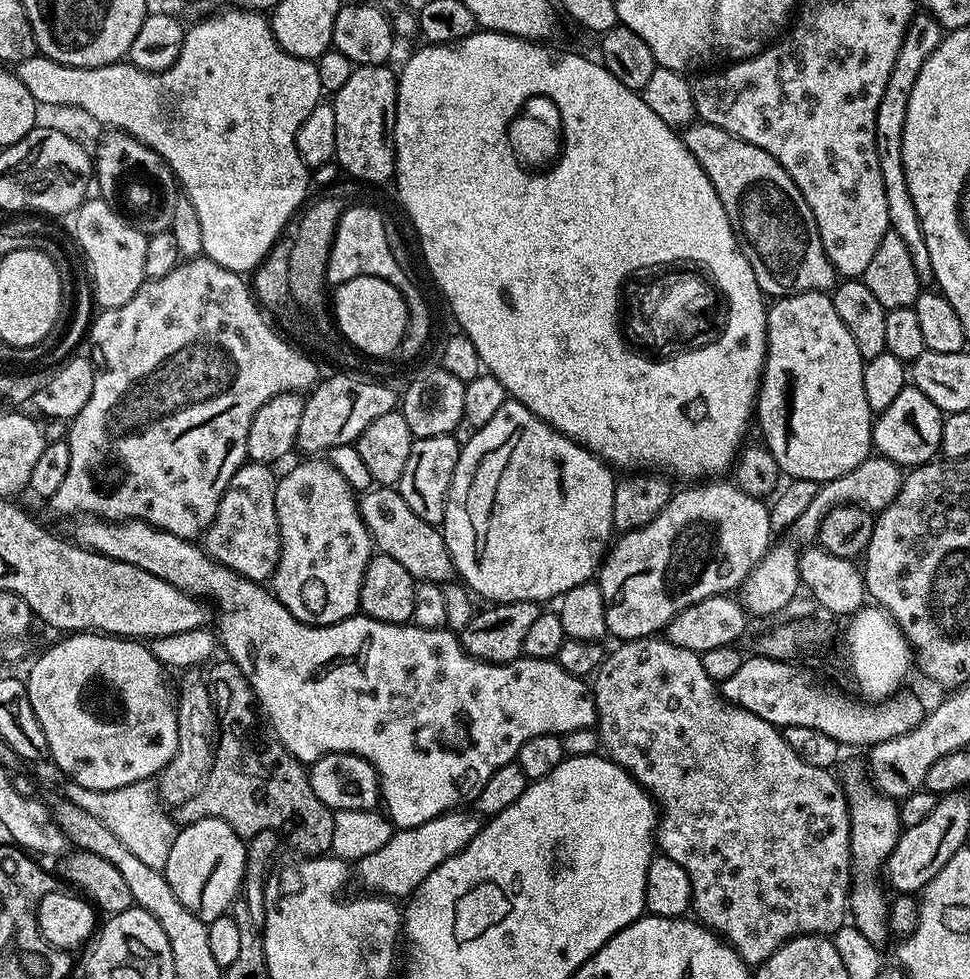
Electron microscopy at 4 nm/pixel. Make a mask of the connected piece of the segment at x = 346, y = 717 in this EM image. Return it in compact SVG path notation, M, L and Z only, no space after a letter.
M80 518L76 522L74 540L80 547L90 548L98 554L109 556L115 560L137 564L142 570L150 570L150 574L170 582L172 586L178 586L183 592L188 592L192 596L199 596L213 605L216 603L220 607L221 614L224 615L220 620L220 628L218 627L219 647L228 651L225 652L227 659L235 662L238 670L242 670L242 674L250 682L255 703L258 708L260 704L261 709L259 708L259 711L262 716L262 711L264 711L264 716L268 719L269 725L267 724L267 727L270 729L271 735L279 740L282 747L294 759L299 760L305 766L311 766L315 760L331 752L349 752L355 756L366 758L366 762L374 765L376 773L380 775L382 804L383 807L388 807L386 815L397 829L422 826L426 822L430 822L430 818L438 818L443 812L459 809L463 805L460 804L463 800L475 801L476 795L482 790L482 786L486 786L490 774L494 774L496 768L501 768L515 761L522 742L527 742L530 738L538 738L538 734L554 734L563 738L570 730L595 729L597 727L596 700L592 696L591 687L581 677L566 674L566 670L562 670L562 666L557 664L555 660L539 660L524 656L519 660L511 660L505 664L491 664L471 656L460 645L459 635L447 627L426 630L411 622L391 624L363 614L357 614L342 622L334 622L326 626L303 624L293 618L290 610L286 610L286 606L282 606L282 602L278 602L278 598L272 595L263 583L248 580L226 566L222 566L217 560L212 560L199 543L183 540L178 534L170 534L166 530L155 528L153 524L147 524L144 520L117 522L99 518Z

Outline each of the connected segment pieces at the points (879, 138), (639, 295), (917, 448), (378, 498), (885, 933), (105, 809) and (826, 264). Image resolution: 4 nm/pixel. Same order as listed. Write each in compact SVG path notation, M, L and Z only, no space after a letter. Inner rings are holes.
M925 12L917 13L904 32L902 46L898 57L891 67L889 81L883 90L879 102L878 114L874 118L874 150L878 150L878 170L882 174L882 186L886 190L886 214L891 231L906 242L910 250L910 259L914 262L914 270L918 270L921 285L933 283L930 266L930 250L926 250L926 238L922 234L922 226L918 218L918 210L914 210L914 198L910 198L910 186L906 186L906 174L902 162L902 126L906 126L906 106L909 105L910 91L914 81L922 70L922 65L943 40L944 32L940 24Z
M678 260L651 264L620 283L618 327L629 348L648 358L667 358L715 340L726 315L712 276L701 264Z
M905 386L902 394L886 406L876 417L872 426L872 446L879 455L901 466L919 466L929 463L939 453L942 442L942 422L945 413L940 411L922 390Z
M373 486L363 493L358 500L362 522L366 522L366 530L372 535L375 551L382 556L394 558L416 581L433 580L443 585L454 576L452 559L448 556L448 548L444 545L444 533L430 522L422 522L418 514L406 506L402 494L392 486Z
M848 764L844 768L842 783L844 795L848 798L848 816L850 817L850 850L852 851L852 871L854 879L848 893L848 911L851 923L871 942L877 946L883 945L884 939L889 939L888 906L889 897L884 897L876 875L881 875L887 865L888 856L897 848L900 842L902 825L897 801L883 796L871 786L863 788L860 783L866 780L863 767Z
M69 780L64 784L64 798L67 801L100 820L143 864L163 871L178 828L170 816L168 818L160 812L160 800L153 781L140 780L138 783L131 783L130 786L119 787L118 790L102 792L90 790Z
M693 122L683 129L682 135L690 154L694 154L702 170L706 170L706 178L710 178L722 202L722 210L726 210L726 218L730 218L736 241L740 244L742 254L746 254L746 262L750 262L750 270L754 270L754 278L758 278L758 286L764 291L765 297L828 292L837 283L838 273L822 246L814 214L810 206L806 206L806 198L802 198L802 190L794 186L784 167L773 156L766 154L766 150L713 124Z

